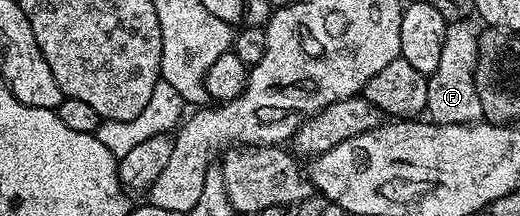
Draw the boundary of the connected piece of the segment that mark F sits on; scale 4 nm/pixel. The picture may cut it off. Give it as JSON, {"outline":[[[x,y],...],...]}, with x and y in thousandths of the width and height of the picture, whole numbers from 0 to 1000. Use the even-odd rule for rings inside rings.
{"outline":[[[883,88],[860,111],[846,296],[823,347],[819,523],[838,579],[900,579],[929,556],[923,440],[915,440],[912,380],[921,139],[910,134],[904,106],[902,93]]]}

